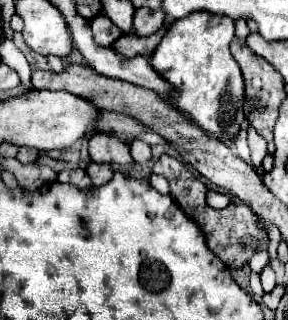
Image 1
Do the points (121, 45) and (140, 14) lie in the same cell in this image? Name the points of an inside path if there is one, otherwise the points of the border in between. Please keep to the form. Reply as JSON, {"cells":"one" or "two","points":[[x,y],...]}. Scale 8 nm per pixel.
{"cells":"two","points":[[134,32],[137,35],[140,35],[141,37],[148,37],[154,36],[154,34],[158,33],[158,30],[162,30],[165,28]]}

